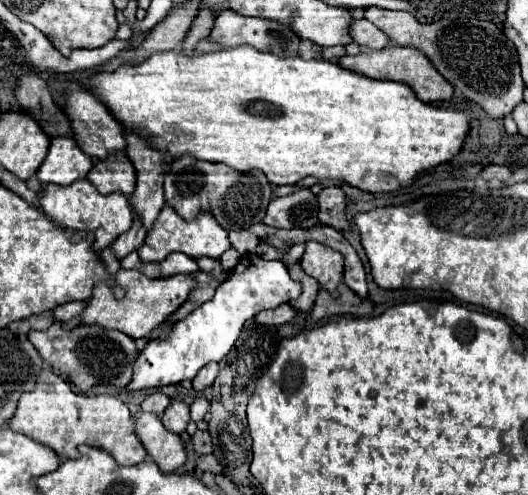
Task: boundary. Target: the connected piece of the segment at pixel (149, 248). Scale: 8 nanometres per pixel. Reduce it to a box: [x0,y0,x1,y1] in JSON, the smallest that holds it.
[138,205,230,263]

